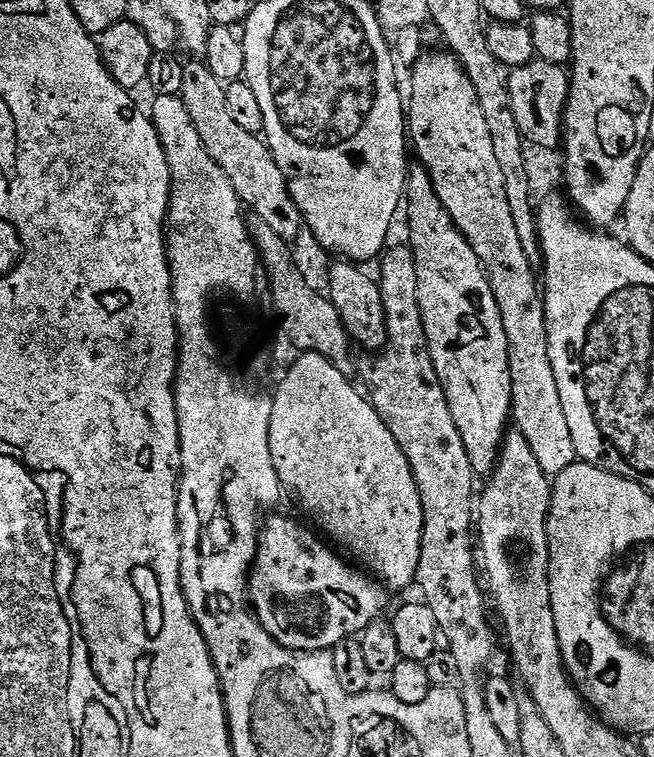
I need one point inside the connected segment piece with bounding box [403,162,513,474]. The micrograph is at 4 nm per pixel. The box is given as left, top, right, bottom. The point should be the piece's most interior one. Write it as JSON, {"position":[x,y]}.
{"position":[468,344]}

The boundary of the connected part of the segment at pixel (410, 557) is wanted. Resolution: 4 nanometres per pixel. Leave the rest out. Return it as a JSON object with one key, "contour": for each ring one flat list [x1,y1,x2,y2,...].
{"contour":[[306,352,295,357,296,365,284,376,284,381,279,381,274,392,272,402,272,417,268,419,268,445,272,455,272,466,276,471,277,481,288,488,293,488,300,495,300,500,324,523,324,528,337,540,337,545,341,549,350,546,350,554,361,560,361,565,365,569,374,566,374,570,380,570,379,579,383,581,389,589,404,588,416,579,416,567,420,564,419,551,414,547,414,542,406,538,403,532,417,533,424,527,424,508,421,505,417,508,396,508,394,500,406,500,406,498,420,498,420,489,416,487,412,478,412,468,408,465,408,459,398,446,395,438,390,434,390,430,382,422,382,418,376,413,367,399,360,397,361,389,348,381,349,377,345,373,339,372,335,366,326,358,322,358,313,352]]}

